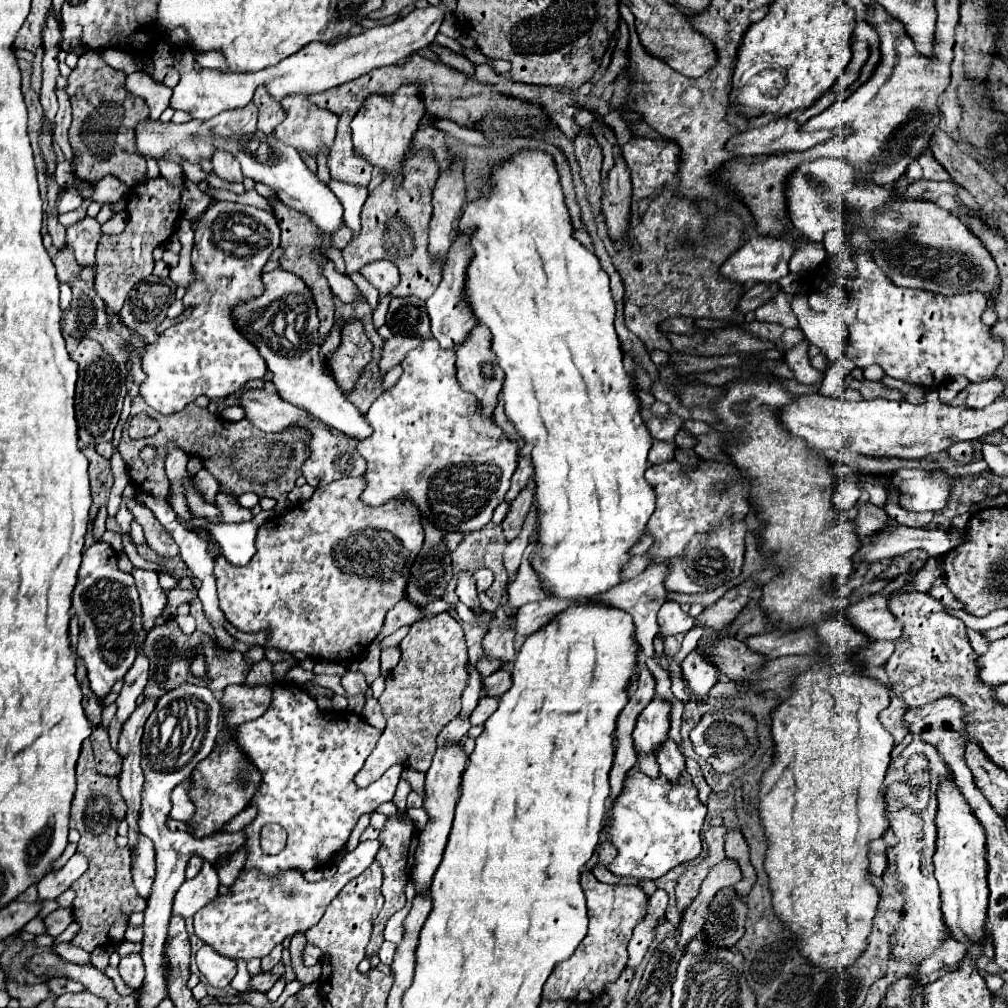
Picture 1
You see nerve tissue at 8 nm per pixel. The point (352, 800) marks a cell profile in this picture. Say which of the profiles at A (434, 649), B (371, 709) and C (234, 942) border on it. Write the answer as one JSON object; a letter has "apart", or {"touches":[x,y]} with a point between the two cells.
{"A":{"touches":[365,761]},"B":{"touches":[370,724]},"C":{"touches":[272,876]}}

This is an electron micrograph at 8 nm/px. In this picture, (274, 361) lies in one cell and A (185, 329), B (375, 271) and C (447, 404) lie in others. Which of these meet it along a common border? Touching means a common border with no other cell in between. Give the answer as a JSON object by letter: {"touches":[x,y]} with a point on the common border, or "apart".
{"A":{"touches":[241,333]},"B":"apart","C":{"touches":[369,426]}}

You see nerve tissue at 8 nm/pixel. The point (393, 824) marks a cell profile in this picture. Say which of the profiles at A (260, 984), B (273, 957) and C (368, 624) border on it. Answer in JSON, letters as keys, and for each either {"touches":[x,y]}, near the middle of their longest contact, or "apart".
{"A":"apart","B":"apart","C":"apart"}

